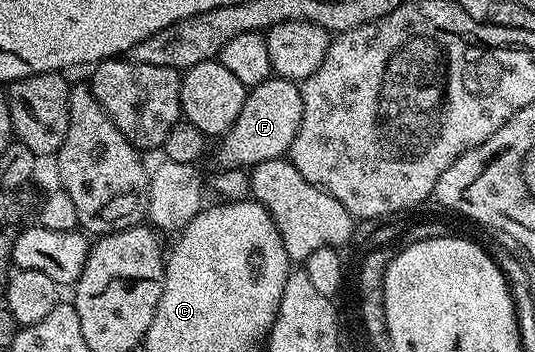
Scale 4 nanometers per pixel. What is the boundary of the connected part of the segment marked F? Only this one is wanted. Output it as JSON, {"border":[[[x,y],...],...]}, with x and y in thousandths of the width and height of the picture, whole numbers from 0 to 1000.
{"border":[[[520,219],[467,250],[443,344],[407,398],[407,472],[417,480],[467,480],[488,457],[531,449],[542,432],[548,389],[555,389],[555,366],[563,355],[566,301],[559,250],[553,227]]]}

